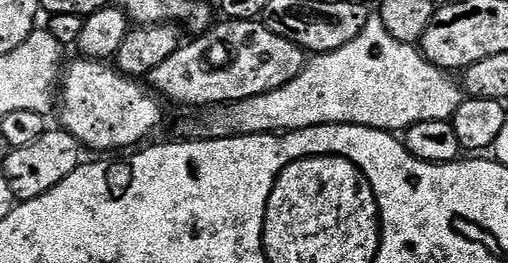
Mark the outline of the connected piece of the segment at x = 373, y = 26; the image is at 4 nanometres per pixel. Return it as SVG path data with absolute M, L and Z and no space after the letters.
M379 16L369 17L364 31L350 44L329 54L317 54L305 65L304 70L290 84L269 94L259 94L241 102L230 102L215 109L205 120L204 126L196 122L193 135L204 138L236 138L240 134L275 134L305 130L315 126L365 126L375 130L403 132L408 127L426 120L451 120L454 112L464 103L466 97L461 83L451 73L424 57L413 43L394 40Z

